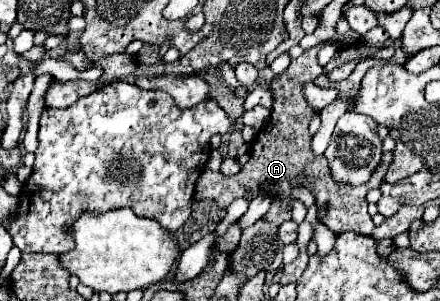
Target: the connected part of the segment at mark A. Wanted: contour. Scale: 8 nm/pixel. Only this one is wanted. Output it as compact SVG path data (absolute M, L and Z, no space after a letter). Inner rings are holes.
M324 40L318 46L304 50L306 58L298 56L296 60L290 62L290 66L280 76L276 76L270 82L270 90L272 90L272 96L274 96L272 116L270 116L270 122L256 134L254 142L252 142L252 156L244 164L244 168L234 176L224 176L222 172L204 170L198 178L198 182L196 182L194 198L212 198L212 200L216 200L216 204L220 208L228 208L236 198L242 198L246 194L250 194L252 198L270 196L272 204L270 204L270 210L264 214L262 220L280 226L282 222L292 218L292 200L294 200L292 188L304 186L314 194L318 210L326 208L326 214L320 220L330 230L334 230L336 234L346 232L346 230L360 232L360 234L372 234L374 222L372 222L368 208L366 208L366 204L368 204L366 192L380 186L380 182L384 180L384 174L390 166L392 154L382 156L380 164L376 166L378 170L372 172L370 180L364 186L350 186L346 182L334 180L326 156L316 156L316 154L312 154L312 148L310 148L312 140L308 136L308 124L318 114L318 110L312 108L306 102L302 88L304 88L304 84L314 82L322 74L322 68L316 62L316 54L318 54L320 46L324 46L328 42L334 42L334 40ZM298 70L302 72L302 76L296 76Z

